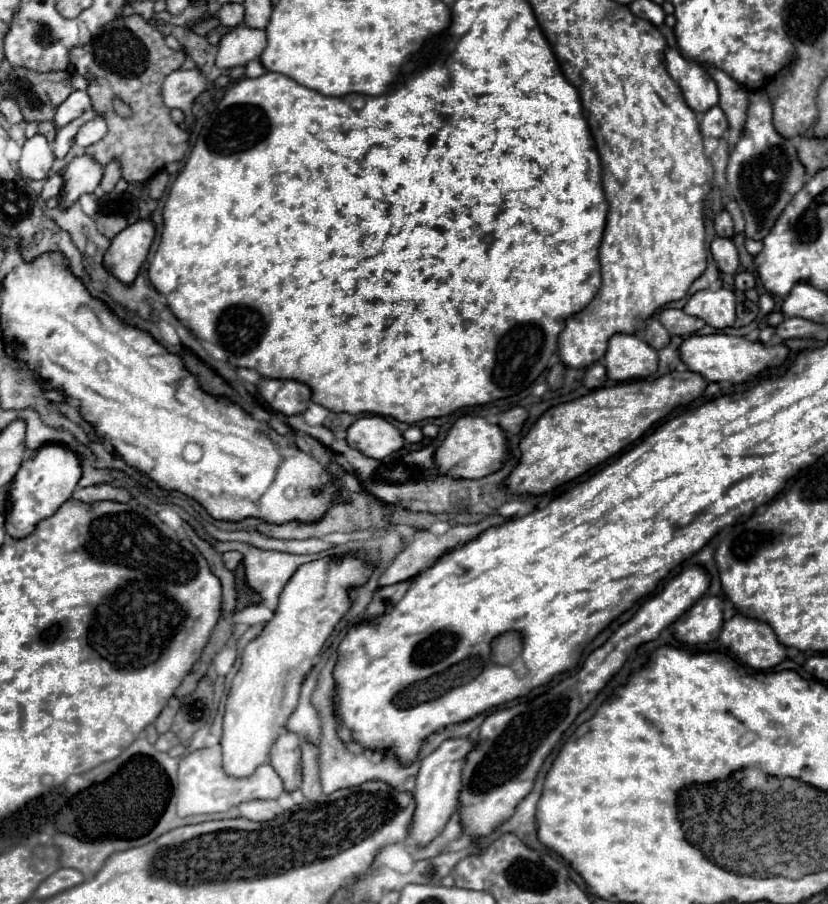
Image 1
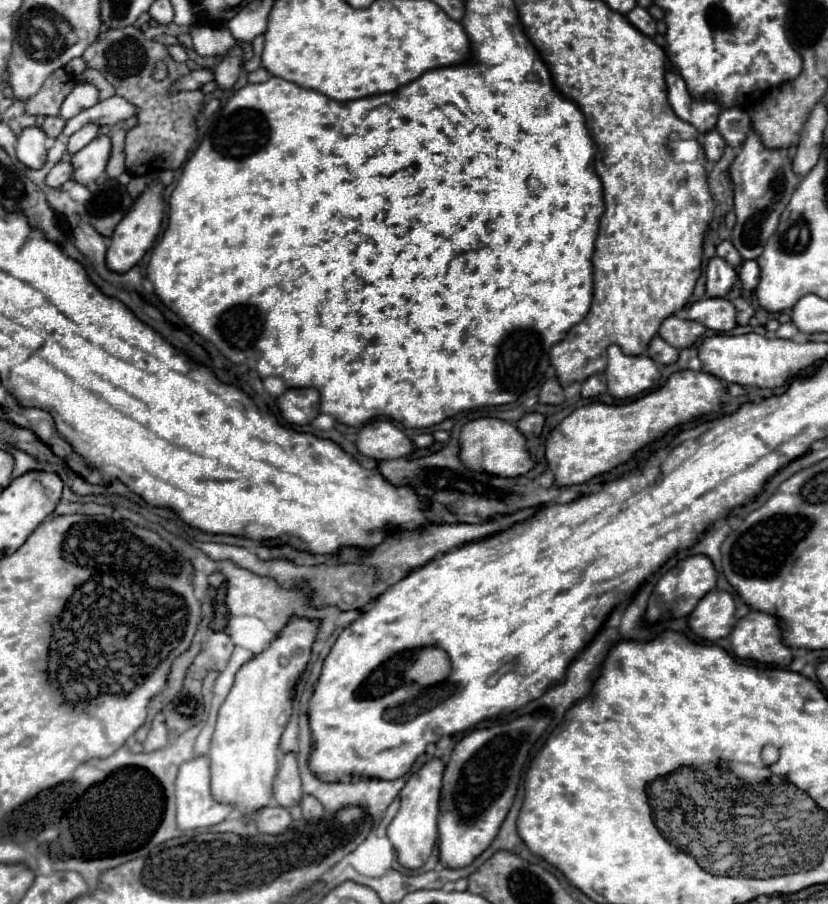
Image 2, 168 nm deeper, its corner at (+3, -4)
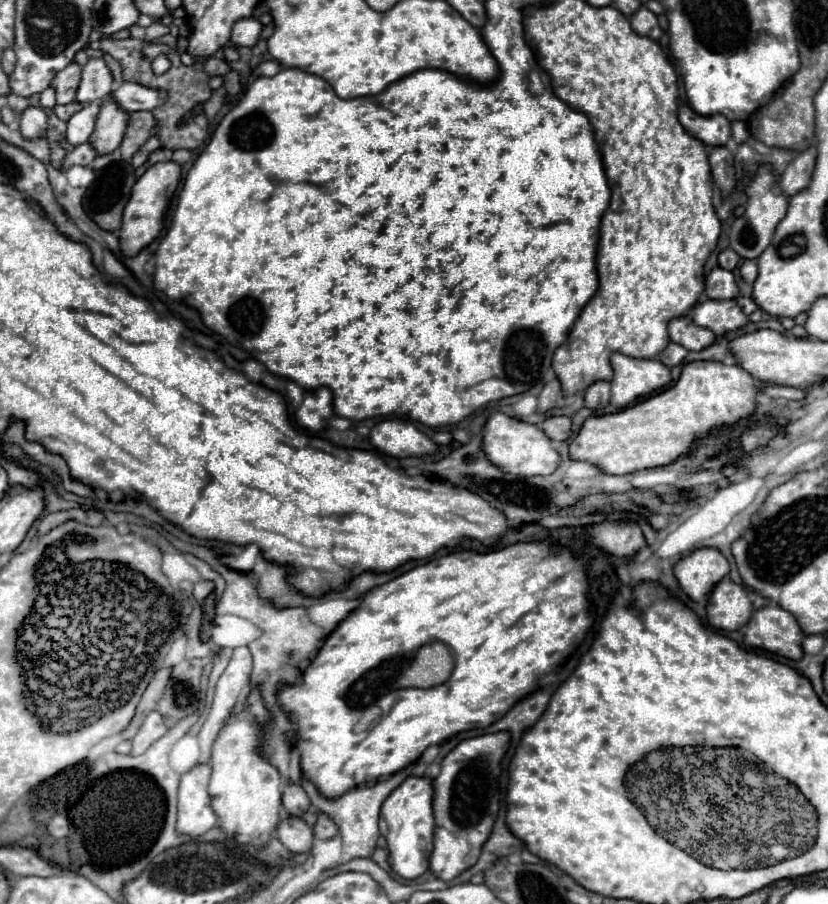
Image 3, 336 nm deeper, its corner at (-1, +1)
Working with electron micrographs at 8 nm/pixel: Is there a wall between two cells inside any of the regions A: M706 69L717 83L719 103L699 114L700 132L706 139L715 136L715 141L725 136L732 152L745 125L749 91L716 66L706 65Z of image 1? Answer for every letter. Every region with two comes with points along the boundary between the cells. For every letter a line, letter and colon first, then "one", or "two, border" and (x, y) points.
A: two, border (717, 105), (724, 111), (729, 126), (725, 135)

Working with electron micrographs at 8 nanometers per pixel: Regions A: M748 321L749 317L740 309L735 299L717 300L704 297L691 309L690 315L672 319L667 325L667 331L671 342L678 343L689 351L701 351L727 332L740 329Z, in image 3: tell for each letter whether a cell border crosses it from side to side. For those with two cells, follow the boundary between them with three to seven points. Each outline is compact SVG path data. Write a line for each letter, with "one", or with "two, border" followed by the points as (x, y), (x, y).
A: two, border (690, 315), (690, 319), (695, 324), (706, 326), (718, 338)

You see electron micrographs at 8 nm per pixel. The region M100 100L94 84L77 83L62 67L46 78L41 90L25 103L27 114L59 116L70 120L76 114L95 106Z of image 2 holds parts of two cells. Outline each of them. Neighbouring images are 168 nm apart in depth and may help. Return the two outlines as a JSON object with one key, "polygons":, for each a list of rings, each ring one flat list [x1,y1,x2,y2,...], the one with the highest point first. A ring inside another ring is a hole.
{"polygons":[[[62,67,46,78,41,90,25,103,27,114,34,116,59,116,62,102,72,92,76,78]],[[76,82,72,92,70,92,64,102,62,102,59,115,68,121,70,118,73,118,73,116,76,116,76,114,82,112,82,110,95,106,99,100,99,91,94,84]]]}

